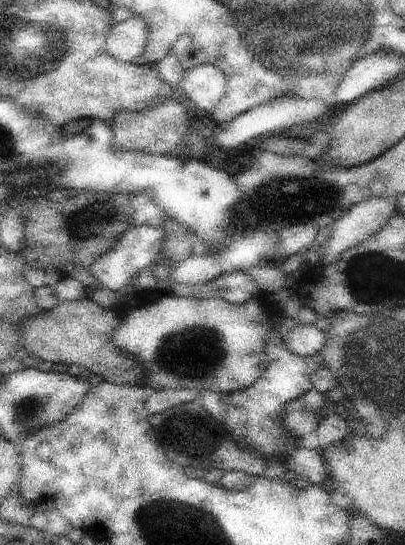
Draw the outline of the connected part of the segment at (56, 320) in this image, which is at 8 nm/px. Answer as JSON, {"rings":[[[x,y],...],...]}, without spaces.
{"rings":[[[90,296],[82,300],[60,302],[49,311],[27,320],[21,328],[24,348],[32,355],[52,363],[79,364],[104,382],[144,386],[145,365],[115,345],[115,329],[121,327],[114,309],[107,310]]]}

